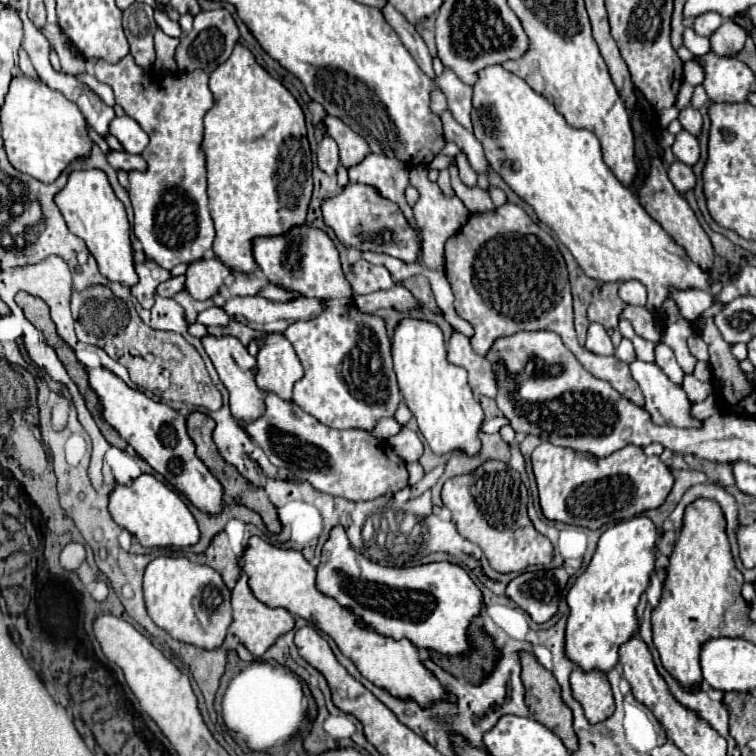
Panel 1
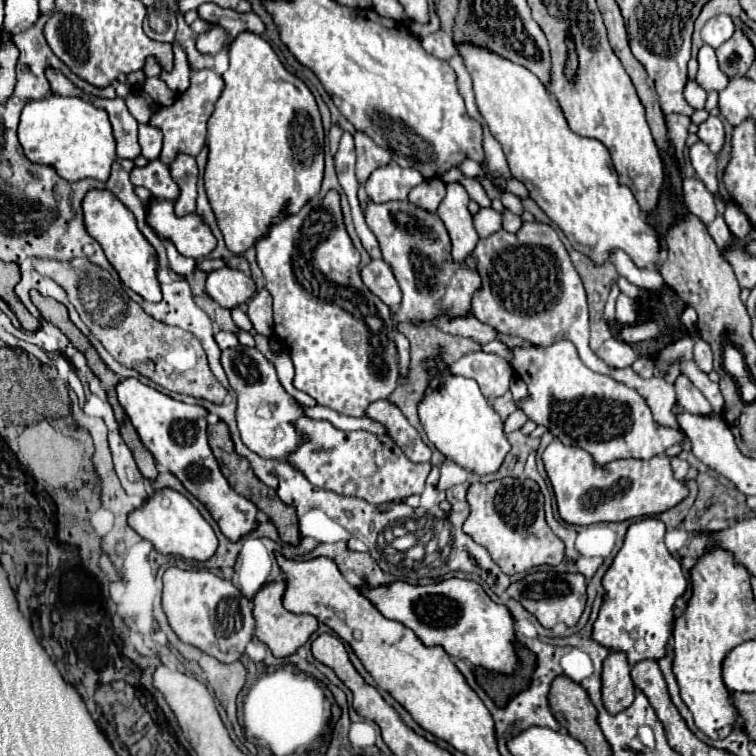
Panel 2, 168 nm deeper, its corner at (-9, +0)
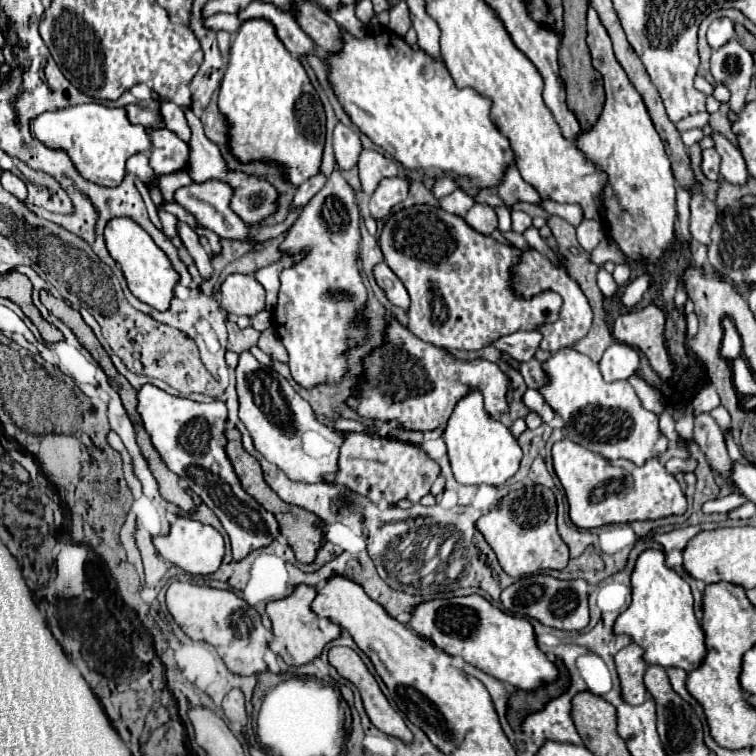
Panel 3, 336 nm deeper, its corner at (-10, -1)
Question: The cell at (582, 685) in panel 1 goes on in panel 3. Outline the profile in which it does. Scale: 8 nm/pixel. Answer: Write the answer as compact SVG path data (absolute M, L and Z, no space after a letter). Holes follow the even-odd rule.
M629 644L615 656L623 698L629 704L643 704L647 698L647 688L643 684L643 674L647 670L647 662L643 660L643 648L637 644Z

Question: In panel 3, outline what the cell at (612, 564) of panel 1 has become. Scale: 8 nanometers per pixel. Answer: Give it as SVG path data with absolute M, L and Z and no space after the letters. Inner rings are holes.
M645 550L635 564L633 576L633 604L619 614L615 622L617 634L627 634L645 650L647 664L659 664L663 668L681 668L691 672L701 666L707 656L705 632L693 612L693 594L689 584L665 564L665 556L659 550Z

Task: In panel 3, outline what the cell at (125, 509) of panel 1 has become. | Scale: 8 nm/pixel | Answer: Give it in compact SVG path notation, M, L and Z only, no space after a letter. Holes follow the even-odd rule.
M179 516L171 524L171 532L167 536L155 538L153 544L167 562L185 570L187 574L201 574L201 576L217 572L217 568L221 566L223 554L225 554L223 536L215 528L205 526L205 524L201 524L197 520L191 520L191 518L185 518L185 516Z

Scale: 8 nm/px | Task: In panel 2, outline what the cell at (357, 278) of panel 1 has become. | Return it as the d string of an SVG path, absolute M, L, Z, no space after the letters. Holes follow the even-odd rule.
M372 259L362 271L360 277L364 281L364 285L376 295L380 297L388 307L398 307L402 293L398 287L398 281L390 269L390 265L384 259Z

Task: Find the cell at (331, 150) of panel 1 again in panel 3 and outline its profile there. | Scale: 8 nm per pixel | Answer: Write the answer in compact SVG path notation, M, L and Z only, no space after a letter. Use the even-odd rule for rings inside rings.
M337 124L333 132L333 154L341 170L349 170L357 164L361 154L361 140L359 136L345 124Z

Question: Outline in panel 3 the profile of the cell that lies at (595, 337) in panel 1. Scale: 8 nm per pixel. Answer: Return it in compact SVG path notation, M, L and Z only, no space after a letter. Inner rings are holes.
M615 342L605 350L599 368L607 382L629 380L639 368L639 352L627 344Z

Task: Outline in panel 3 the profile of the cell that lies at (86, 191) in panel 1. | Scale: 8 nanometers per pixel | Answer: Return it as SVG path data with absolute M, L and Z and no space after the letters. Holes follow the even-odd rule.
M113 218L105 228L105 240L107 240L107 250L121 266L133 296L153 306L155 310L165 312L171 304L173 290L179 282L179 274L175 272L167 254L153 242L153 238L139 224L131 222L131 218Z

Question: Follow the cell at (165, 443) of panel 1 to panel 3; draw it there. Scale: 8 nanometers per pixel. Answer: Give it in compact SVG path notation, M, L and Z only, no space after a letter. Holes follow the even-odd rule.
M145 384L139 394L139 414L143 418L145 430L151 436L153 446L161 454L163 462L187 482L187 486L215 512L221 520L225 532L229 534L233 560L247 558L253 550L269 546L279 534L279 522L271 512L267 512L259 502L255 502L243 488L233 470L233 464L225 452L225 422L227 408L221 400L209 404L193 402L189 398L171 396L165 390Z

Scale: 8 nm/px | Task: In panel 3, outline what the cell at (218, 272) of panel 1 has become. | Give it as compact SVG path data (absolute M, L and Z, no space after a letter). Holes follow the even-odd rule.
M231 274L221 284L221 306L231 316L249 316L265 310L265 290L253 278L245 274Z

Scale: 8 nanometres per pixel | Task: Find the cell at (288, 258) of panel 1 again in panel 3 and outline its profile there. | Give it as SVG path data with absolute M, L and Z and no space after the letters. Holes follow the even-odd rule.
M335 170L329 176L327 184L303 208L301 216L289 228L287 238L281 244L283 252L309 250L303 262L281 272L279 302L273 314L273 324L281 336L283 346L289 352L291 374L305 388L311 388L319 382L341 380L341 374L345 374L345 356L343 356L345 348L351 348L357 342L361 342L363 330L353 324L355 312L361 310L367 302L367 290L361 282L359 266L355 258L359 244L361 244L361 232L359 232L359 206L355 202L355 190L347 184L347 180L339 174L339 170Z

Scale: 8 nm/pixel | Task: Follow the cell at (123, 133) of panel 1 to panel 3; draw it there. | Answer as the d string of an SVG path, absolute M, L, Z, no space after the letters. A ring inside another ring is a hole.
M147 130L151 136L151 154L149 164L157 176L173 174L185 170L189 164L189 144L183 142L175 132L163 130Z

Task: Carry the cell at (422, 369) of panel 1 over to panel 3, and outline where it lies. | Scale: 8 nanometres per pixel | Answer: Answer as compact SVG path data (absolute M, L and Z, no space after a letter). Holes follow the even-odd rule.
M471 390L463 400L459 400L447 422L443 438L449 450L455 480L459 484L501 486L519 470L523 450L517 444L517 438L509 432L509 428L505 428L497 420L491 420L491 416L485 412L483 396L479 394L479 390Z

